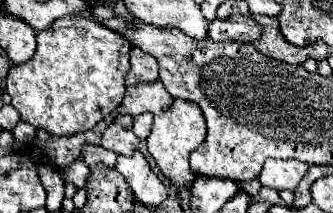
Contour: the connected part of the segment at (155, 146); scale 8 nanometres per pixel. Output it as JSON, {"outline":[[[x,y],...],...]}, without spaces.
{"outline":[[[174,100],[174,104],[166,110],[154,116],[154,126],[148,136],[148,152],[154,156],[158,168],[162,174],[170,180],[170,184],[176,188],[176,194],[180,188],[186,188],[194,182],[194,174],[188,176],[188,156],[192,150],[196,150],[206,140],[206,120],[200,108],[194,102],[186,100]]]}

